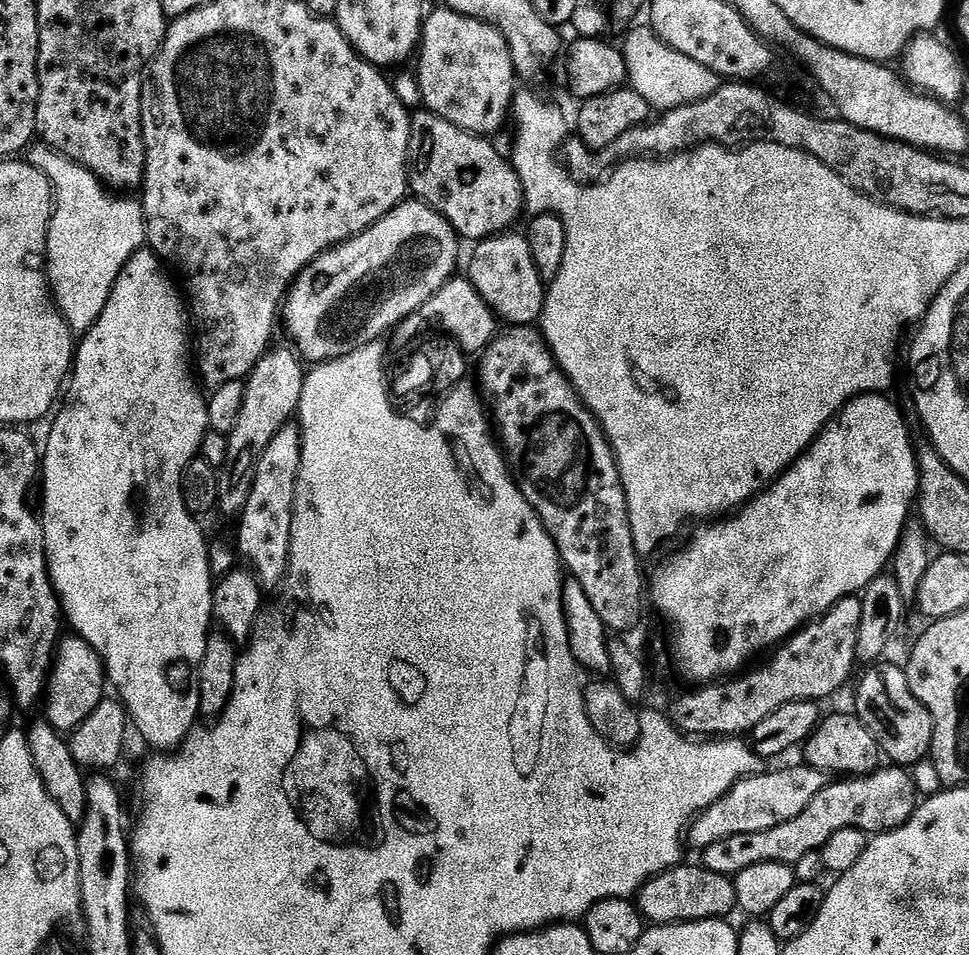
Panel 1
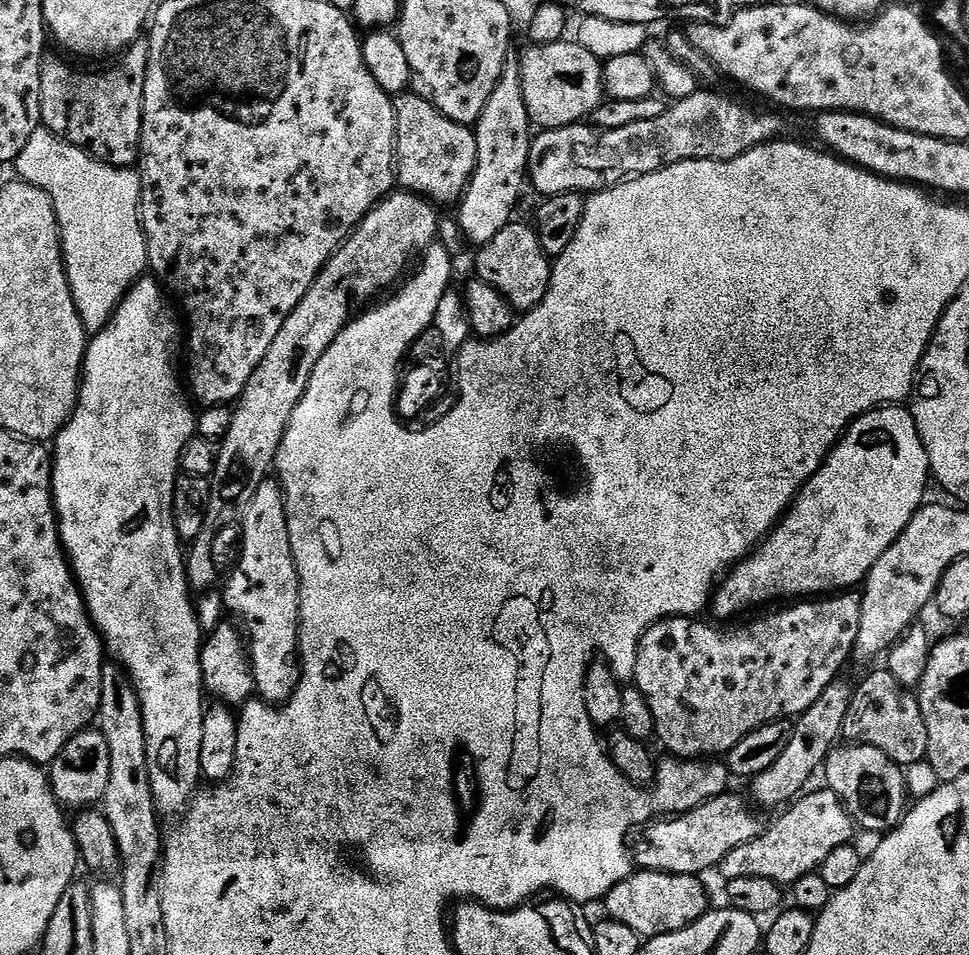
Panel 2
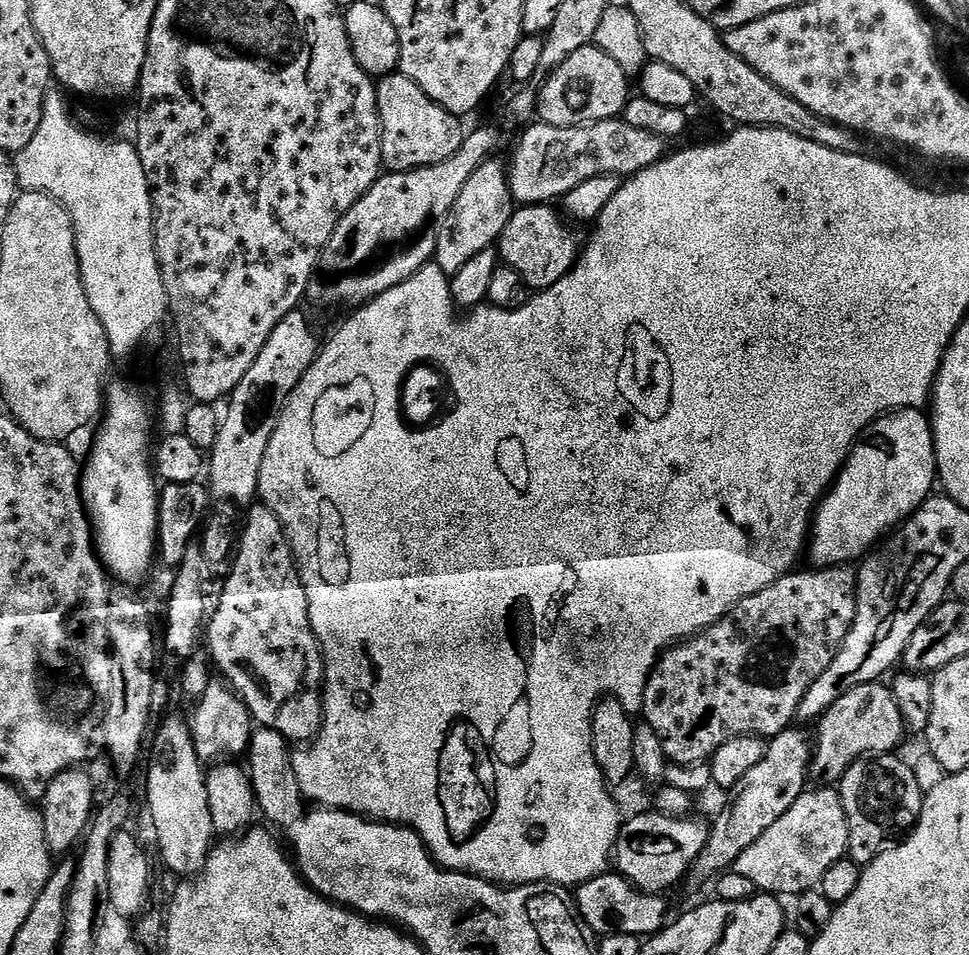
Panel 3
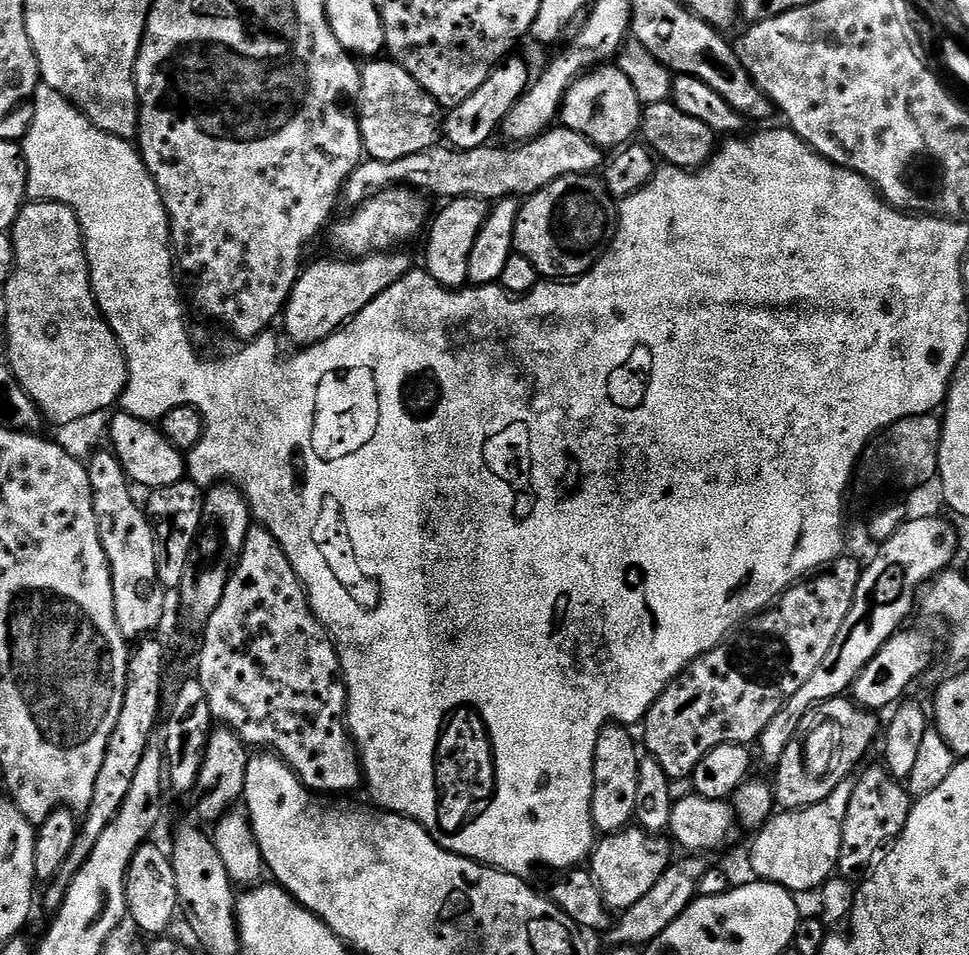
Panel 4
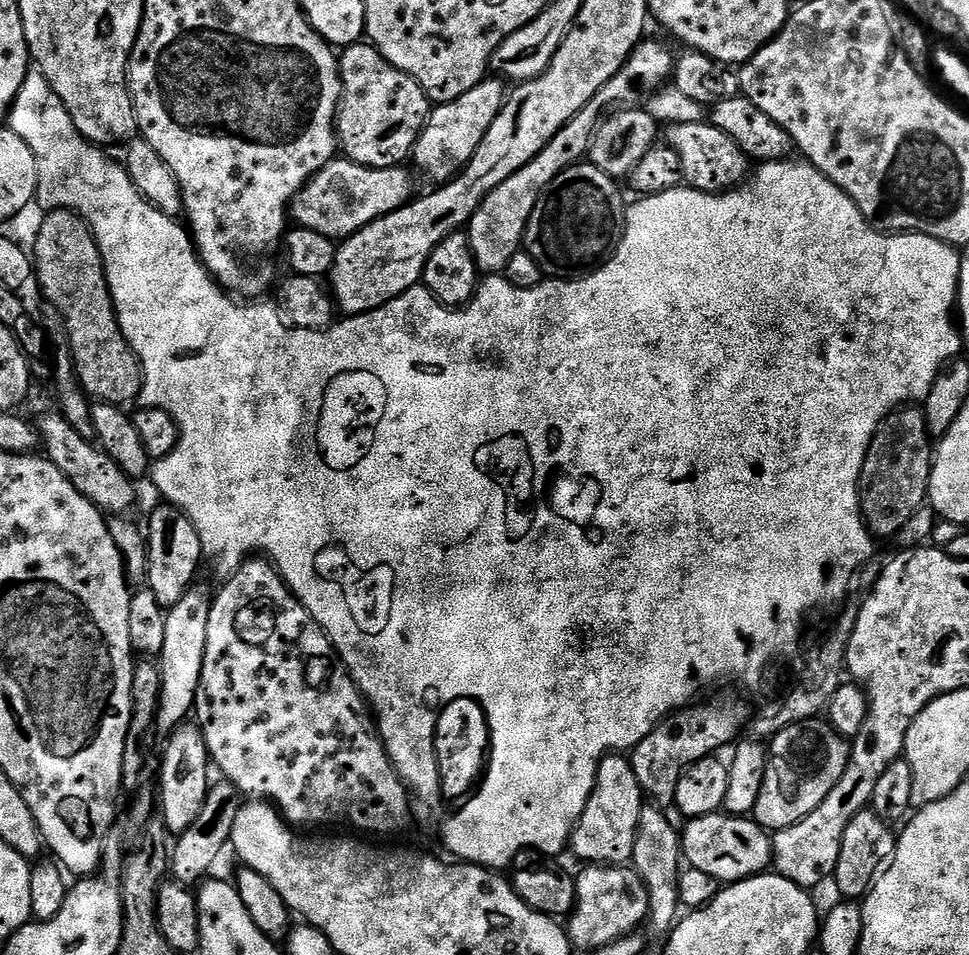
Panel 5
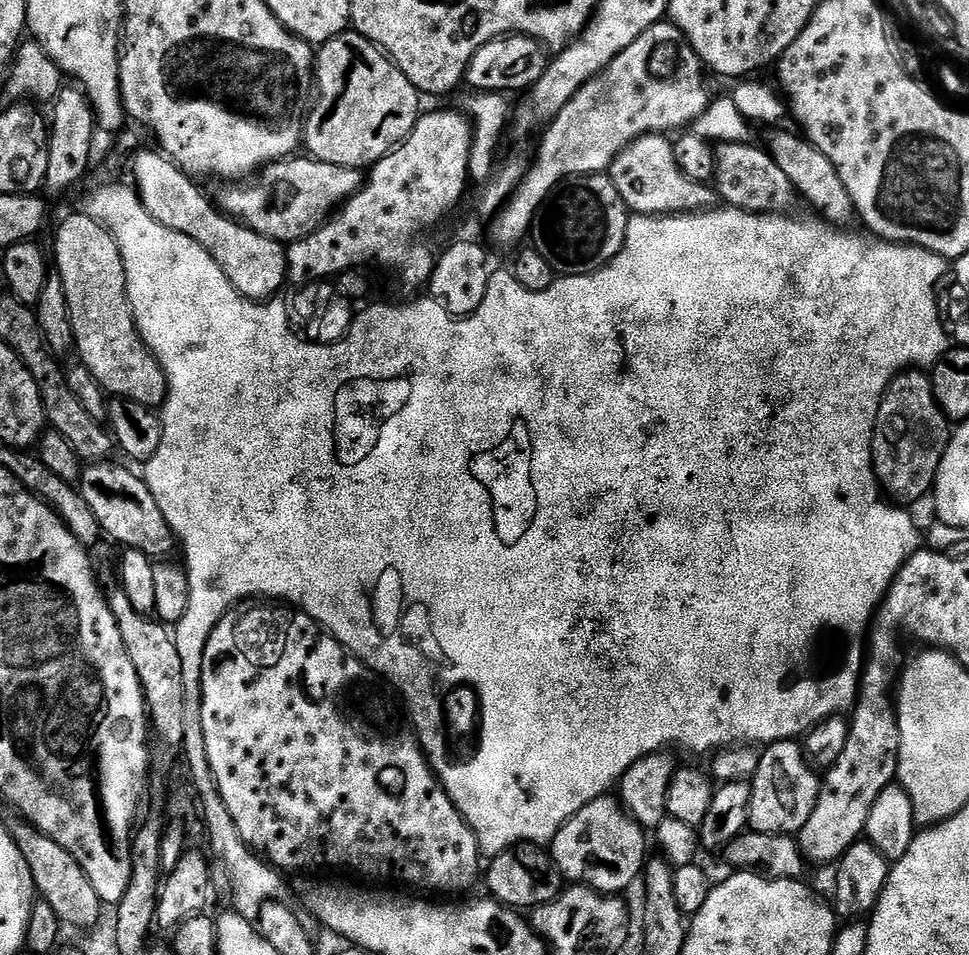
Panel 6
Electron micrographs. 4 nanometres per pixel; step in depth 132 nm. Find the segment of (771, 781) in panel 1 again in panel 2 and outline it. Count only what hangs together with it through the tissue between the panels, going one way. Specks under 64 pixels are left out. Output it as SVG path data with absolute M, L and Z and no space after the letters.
M732 795L716 796L697 808L691 808L689 812L671 818L656 818L643 825L630 840L633 865L645 872L687 876L700 876L711 868L712 871L719 869L730 850L746 842L754 842L754 838L761 836L766 827L766 820L755 812L757 809L747 799L744 801L742 797Z

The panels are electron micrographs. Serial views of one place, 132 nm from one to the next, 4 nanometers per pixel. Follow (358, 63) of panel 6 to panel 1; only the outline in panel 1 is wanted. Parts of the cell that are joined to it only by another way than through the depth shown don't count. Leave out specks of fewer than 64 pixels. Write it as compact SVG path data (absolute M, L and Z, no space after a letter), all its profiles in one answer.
M420 110L420 113L412 116L408 151L408 186L411 195L446 218L457 237L464 242L479 242L507 233L515 229L512 227L519 222L520 215L526 212L522 182L512 168L512 161L492 143L491 139L458 130L458 126L438 118L433 112Z

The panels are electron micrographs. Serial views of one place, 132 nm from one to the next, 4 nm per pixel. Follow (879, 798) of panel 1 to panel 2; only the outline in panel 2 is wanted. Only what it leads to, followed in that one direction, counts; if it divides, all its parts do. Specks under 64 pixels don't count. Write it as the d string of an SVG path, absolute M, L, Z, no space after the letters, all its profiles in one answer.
M827 790L811 792L801 795L791 806L785 807L779 813L781 816L773 824L771 821L764 833L754 838L754 842L746 842L730 850L730 854L726 854L720 863L719 875L724 875L725 881L734 878L770 878L781 886L791 886L798 882L798 878L817 871L828 855L838 850L838 846L849 843L853 839L854 821L844 809L843 802Z

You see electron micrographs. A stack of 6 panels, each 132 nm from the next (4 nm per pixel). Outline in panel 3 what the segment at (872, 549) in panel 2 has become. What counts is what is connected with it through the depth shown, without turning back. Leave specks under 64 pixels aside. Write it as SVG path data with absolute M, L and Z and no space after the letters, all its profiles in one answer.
M897 408L878 417L863 439L853 444L848 459L840 467L840 475L816 508L806 544L807 555L812 555L811 563L818 568L834 568L837 564L851 565L859 561L885 533L903 524L924 505L933 495L937 480L936 447L929 417L919 408Z

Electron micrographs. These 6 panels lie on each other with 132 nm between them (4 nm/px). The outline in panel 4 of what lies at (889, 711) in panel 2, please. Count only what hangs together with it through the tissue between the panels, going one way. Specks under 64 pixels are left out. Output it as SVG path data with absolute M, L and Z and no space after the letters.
M835 696L814 706L806 718L802 718L796 737L786 746L786 754L782 754L774 769L775 803L784 810L799 810L822 802L843 780L853 775L851 772L856 767L861 767L860 759L871 750L875 740L877 743L882 724L876 719L868 709L844 696Z

